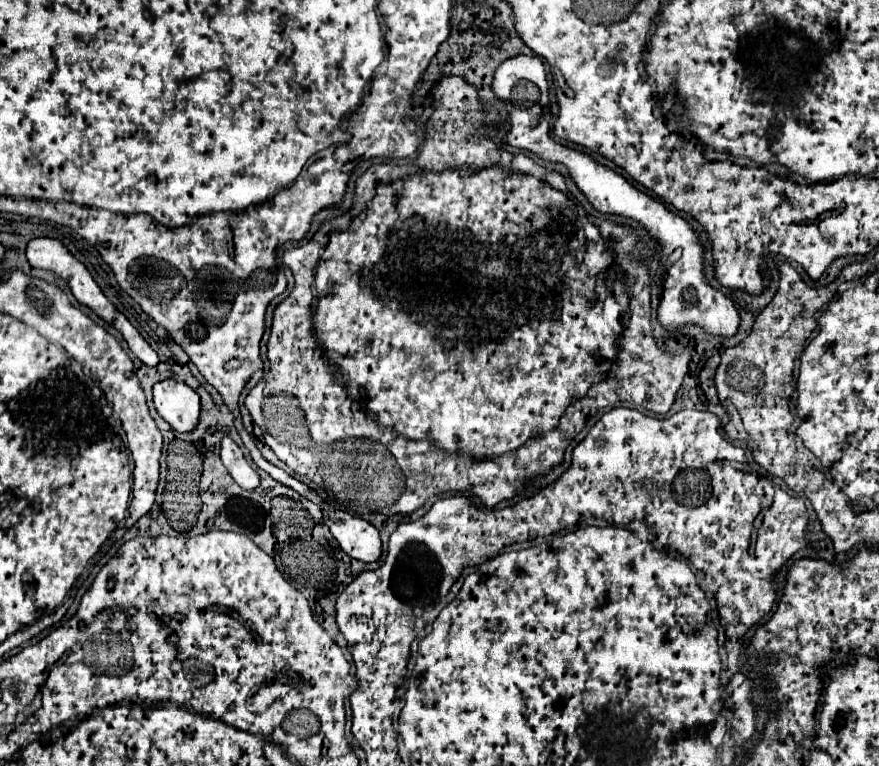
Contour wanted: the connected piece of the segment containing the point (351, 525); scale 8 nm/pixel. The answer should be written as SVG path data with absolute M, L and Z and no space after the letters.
M323 510L323 522L351 558L375 562L381 556L379 532L367 520L351 516L343 510Z

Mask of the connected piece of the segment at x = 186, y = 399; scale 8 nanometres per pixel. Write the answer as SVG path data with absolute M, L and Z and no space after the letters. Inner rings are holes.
M173 378L153 386L153 402L165 422L179 432L189 432L199 420L199 394L185 382Z

